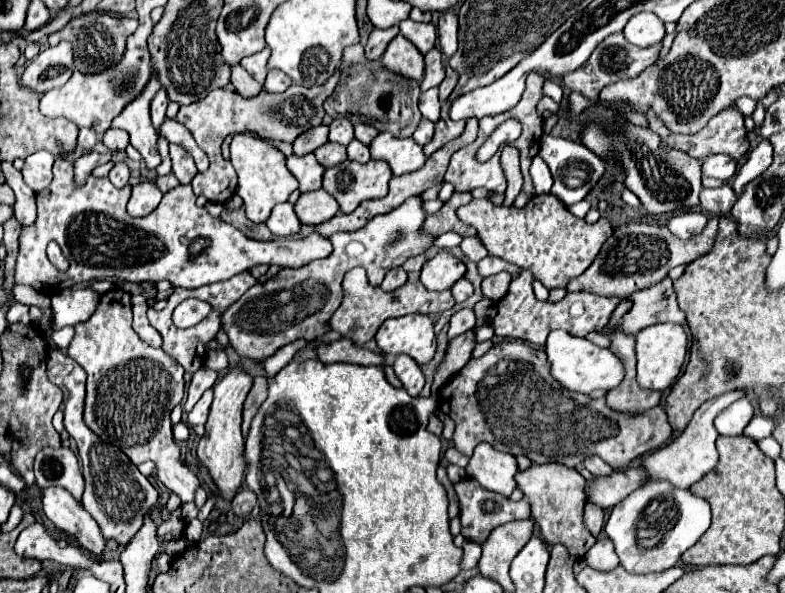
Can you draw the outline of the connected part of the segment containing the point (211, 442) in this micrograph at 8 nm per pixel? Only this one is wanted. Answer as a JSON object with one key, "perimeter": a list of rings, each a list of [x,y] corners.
{"perimeter":[[[228,367],[226,373],[216,381],[214,389],[214,403],[206,421],[206,433],[198,443],[198,459],[202,465],[208,467],[212,479],[216,481],[218,489],[220,489],[220,497],[222,499],[230,499],[236,495],[236,491],[242,485],[244,479],[244,469],[246,469],[246,461],[244,461],[244,437],[240,431],[240,423],[242,423],[242,405],[250,393],[254,385],[254,377],[242,369],[242,367]]]}

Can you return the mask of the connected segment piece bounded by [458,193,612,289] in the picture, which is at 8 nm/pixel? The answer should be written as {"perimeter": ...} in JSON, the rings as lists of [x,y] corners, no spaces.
{"perimeter":[[[552,193],[534,195],[522,209],[500,207],[488,199],[474,199],[470,205],[458,209],[458,217],[476,227],[478,237],[490,255],[532,271],[548,289],[564,287],[570,279],[584,273],[598,255],[602,243],[612,235],[612,225],[604,217],[594,225],[588,225],[584,219],[574,217]]]}

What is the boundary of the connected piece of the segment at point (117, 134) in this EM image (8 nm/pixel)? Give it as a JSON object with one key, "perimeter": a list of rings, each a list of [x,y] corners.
{"perimeter":[[[108,129],[102,135],[102,143],[112,151],[112,153],[122,153],[128,147],[128,133],[122,129]]]}

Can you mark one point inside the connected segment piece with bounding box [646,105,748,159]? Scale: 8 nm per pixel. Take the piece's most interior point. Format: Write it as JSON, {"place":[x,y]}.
{"place":[725,133]}

